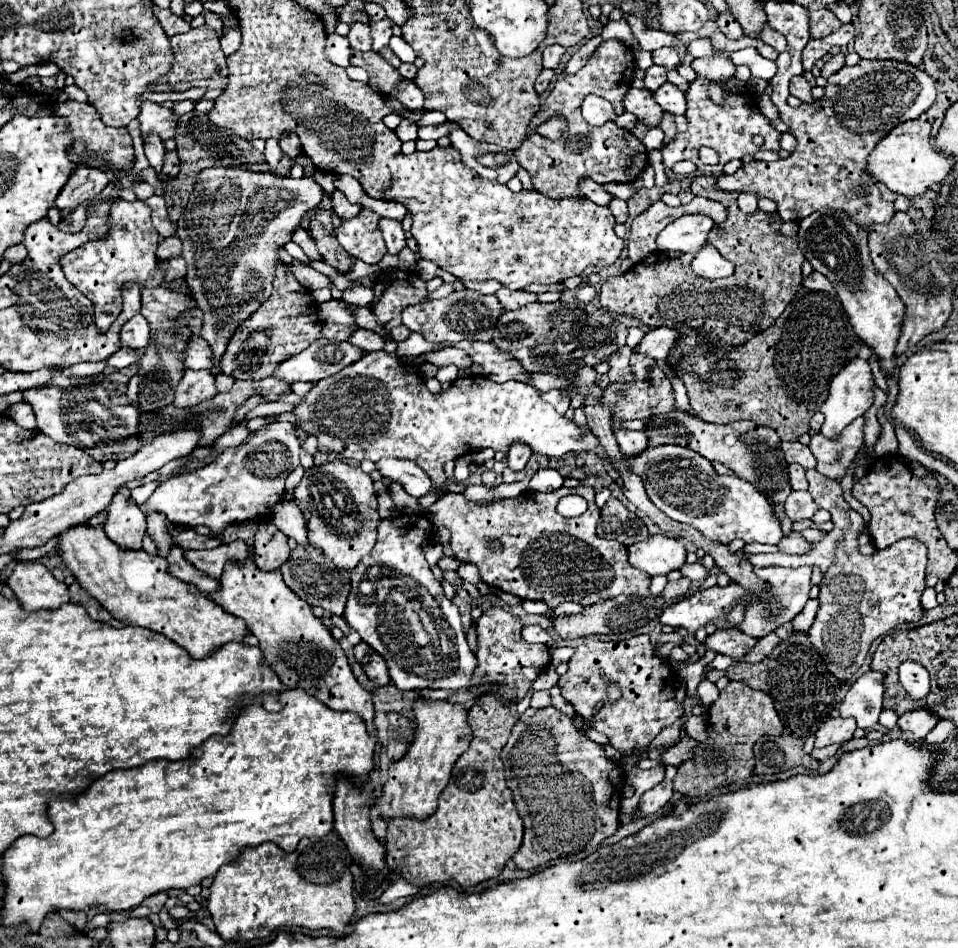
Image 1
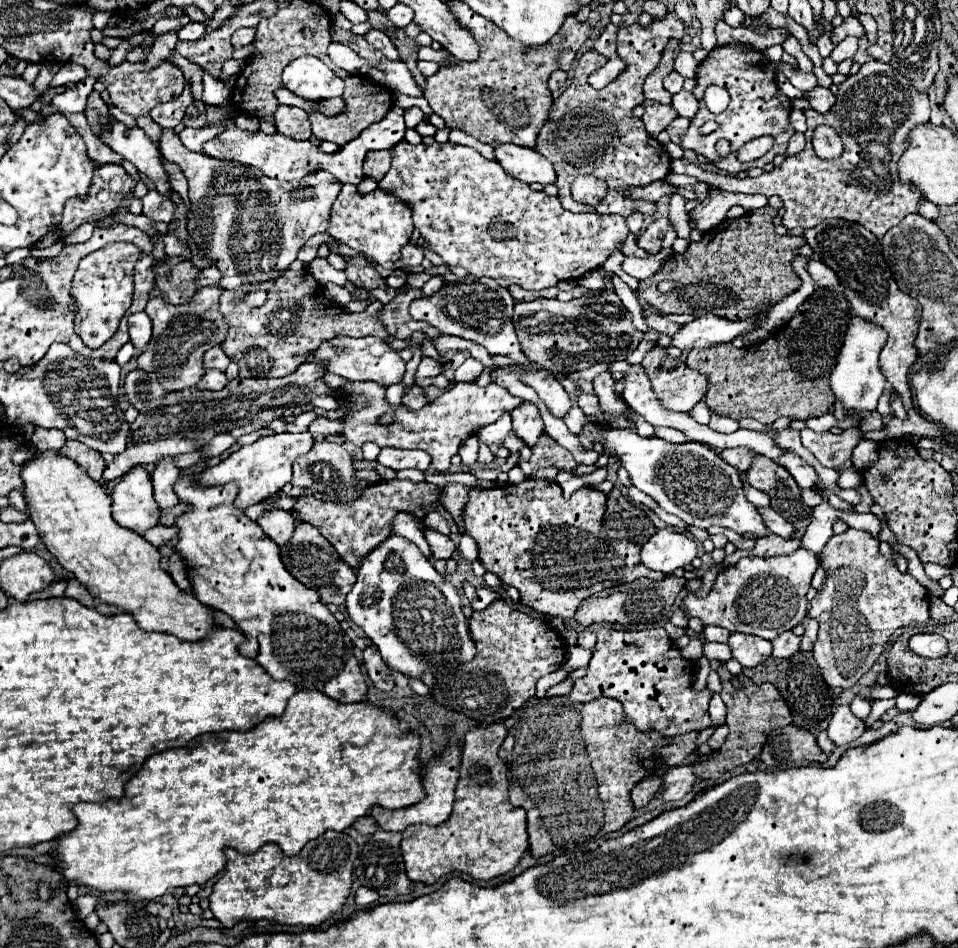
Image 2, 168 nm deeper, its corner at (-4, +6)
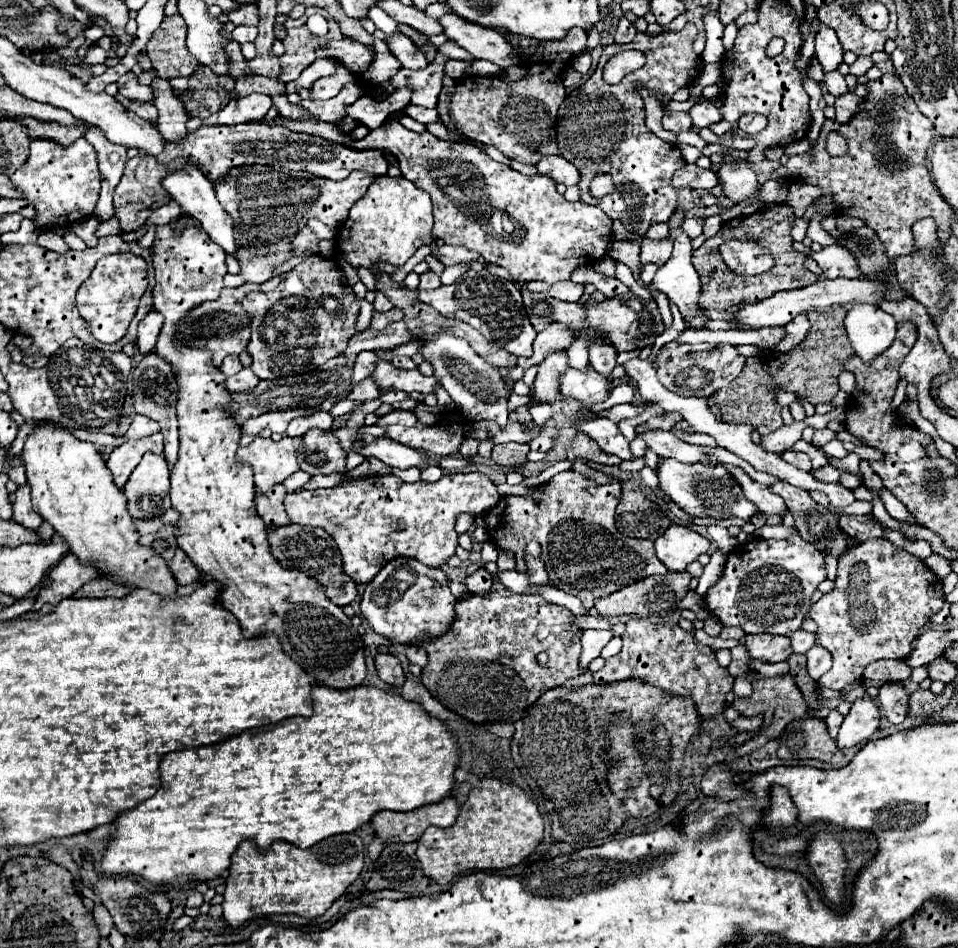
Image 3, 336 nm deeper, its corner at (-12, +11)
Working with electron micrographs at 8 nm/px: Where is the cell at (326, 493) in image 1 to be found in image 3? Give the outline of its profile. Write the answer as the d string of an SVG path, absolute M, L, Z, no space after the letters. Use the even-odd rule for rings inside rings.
M310 429L302 435L304 445L298 451L298 465L310 475L330 475L344 471L346 457L332 431Z

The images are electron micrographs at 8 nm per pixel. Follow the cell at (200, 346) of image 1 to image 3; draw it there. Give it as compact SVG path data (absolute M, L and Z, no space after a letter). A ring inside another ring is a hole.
M230 355L228 359L224 359L224 363L222 363L222 367L220 367L220 371L222 371L226 377L236 375L240 369L242 369L242 363L238 361L236 355Z

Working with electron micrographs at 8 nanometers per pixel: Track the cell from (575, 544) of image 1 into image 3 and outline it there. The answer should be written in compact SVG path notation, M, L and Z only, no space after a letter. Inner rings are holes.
M564 471L550 479L540 503L532 497L502 497L502 501L486 513L486 529L498 549L510 549L516 555L516 571L520 573L527 572L525 547L532 540L540 541L542 559L554 585L592 609L600 597L644 577L668 573L656 557L650 539L630 539L618 533L614 509L620 501L620 493L622 485L616 477L600 485L582 473Z

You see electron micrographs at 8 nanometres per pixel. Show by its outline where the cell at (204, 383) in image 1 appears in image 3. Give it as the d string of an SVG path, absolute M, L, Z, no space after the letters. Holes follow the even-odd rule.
M242 369L238 375L234 375L234 377L228 377L226 379L226 387L230 389L230 391L250 391L250 389L254 389L256 385L260 383L260 379L252 373L252 369Z

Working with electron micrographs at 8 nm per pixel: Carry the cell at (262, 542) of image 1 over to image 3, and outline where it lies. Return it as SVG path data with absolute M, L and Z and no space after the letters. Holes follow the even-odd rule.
M276 485L266 493L256 493L254 507L266 525L288 525L288 515L284 511L284 485Z

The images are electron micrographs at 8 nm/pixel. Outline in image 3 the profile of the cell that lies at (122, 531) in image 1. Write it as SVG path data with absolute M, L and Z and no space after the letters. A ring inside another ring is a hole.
M146 453L124 485L128 513L134 519L152 519L170 509L170 469L164 455Z

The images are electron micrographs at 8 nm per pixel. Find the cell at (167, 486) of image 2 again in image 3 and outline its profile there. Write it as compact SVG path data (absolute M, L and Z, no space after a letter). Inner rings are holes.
M148 353L138 367L134 369L134 409L140 415L146 415L154 421L160 423L164 431L164 450L163 454L168 459L168 465L176 463L176 455L179 451L178 421L176 421L176 399L178 399L178 387L176 379L172 375L172 369L164 359L160 359L156 353Z

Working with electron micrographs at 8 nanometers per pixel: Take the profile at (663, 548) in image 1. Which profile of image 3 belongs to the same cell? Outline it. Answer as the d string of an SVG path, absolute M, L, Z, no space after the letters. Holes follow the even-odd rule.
M670 525L668 531L656 539L656 555L668 571L684 571L698 555L708 553L708 547L710 541L706 537L684 525Z

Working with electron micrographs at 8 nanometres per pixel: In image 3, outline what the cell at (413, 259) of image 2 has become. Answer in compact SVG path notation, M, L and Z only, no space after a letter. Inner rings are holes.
M442 245L438 249L438 257L448 267L448 265L466 263L466 261L476 261L476 259L480 259L480 253L470 251L466 247L458 247L458 245Z

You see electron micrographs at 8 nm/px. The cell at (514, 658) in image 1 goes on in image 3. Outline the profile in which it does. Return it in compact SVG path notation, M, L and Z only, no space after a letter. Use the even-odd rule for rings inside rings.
M530 541L530 543L528 543L528 547L526 547L525 550L525 561L527 573L530 575L530 589L528 589L528 593L522 593L522 595L520 595L520 593L512 593L512 591L508 591L498 579L494 579L492 589L490 589L486 595L466 595L464 599L460 599L460 601L456 603L456 609L454 609L452 627L450 627L444 635L432 639L432 641L426 645L428 663L426 663L426 667L422 667L422 679L420 679L422 685L424 685L424 687L432 693L432 697L438 699L444 707L448 707L450 711L454 711L454 713L458 713L458 715L462 715L462 717L466 717L466 719L470 719L470 721L474 721L474 723L486 723L486 725L490 725L490 723L504 723L504 721L506 721L506 723L514 723L514 721L518 721L518 719L524 717L526 709L528 709L542 693L546 693L548 689L558 687L558 685L562 685L564 681L568 681L568 679L572 679L572 677L578 677L580 673L586 671L586 669L580 669L580 665L578 665L578 663L580 663L580 637L582 637L582 629L572 623L574 615L572 615L566 607L548 603L548 601L538 593L538 583L552 583L548 577L548 573L546 573L546 569L544 569L544 563L542 563L540 543L536 543L536 541ZM540 655L546 655L546 659L544 659L542 663L540 663Z

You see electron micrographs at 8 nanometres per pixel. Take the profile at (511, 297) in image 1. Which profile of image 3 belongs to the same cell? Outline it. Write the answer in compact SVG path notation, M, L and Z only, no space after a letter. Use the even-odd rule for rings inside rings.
M530 281L526 285L530 291L544 291L560 301L580 301L580 297L584 295L584 285L574 281L560 281L554 285L542 285L540 281Z

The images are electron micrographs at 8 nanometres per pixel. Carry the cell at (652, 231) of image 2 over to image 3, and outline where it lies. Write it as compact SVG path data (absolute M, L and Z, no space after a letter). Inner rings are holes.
M644 239L642 241L642 255L640 255L640 263L656 263L658 267L662 267L672 255L672 241L664 239L664 241L650 241Z

